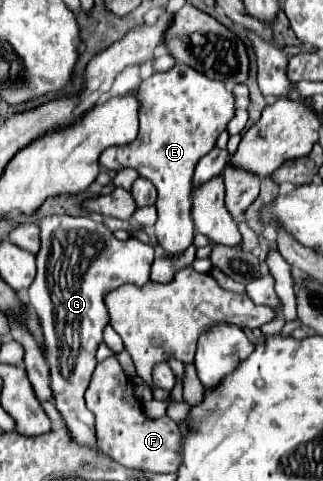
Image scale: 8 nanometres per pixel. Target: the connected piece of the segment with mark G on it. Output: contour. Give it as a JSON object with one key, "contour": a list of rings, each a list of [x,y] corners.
{"contour":[[[54,215],[40,223],[42,247],[36,255],[38,273],[30,285],[30,305],[40,317],[50,363],[50,387],[54,403],[80,445],[96,447],[94,415],[84,405],[84,391],[96,367],[96,349],[102,343],[102,329],[108,323],[104,295],[124,283],[144,285],[150,281],[154,247],[134,239],[120,241],[102,223],[90,217]]]}

